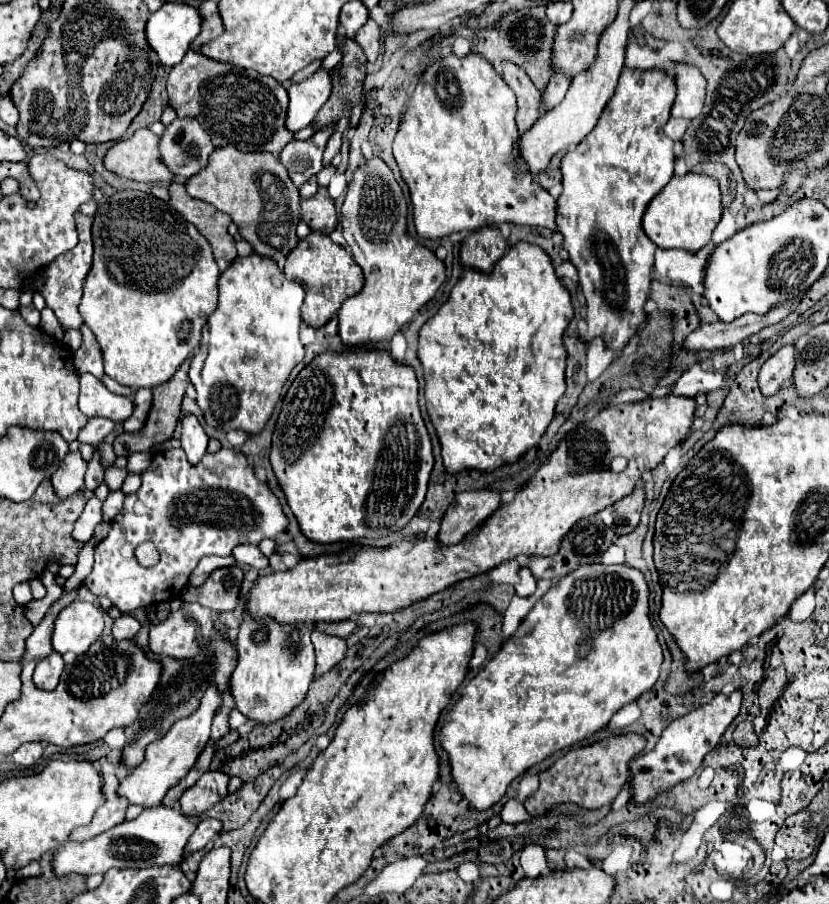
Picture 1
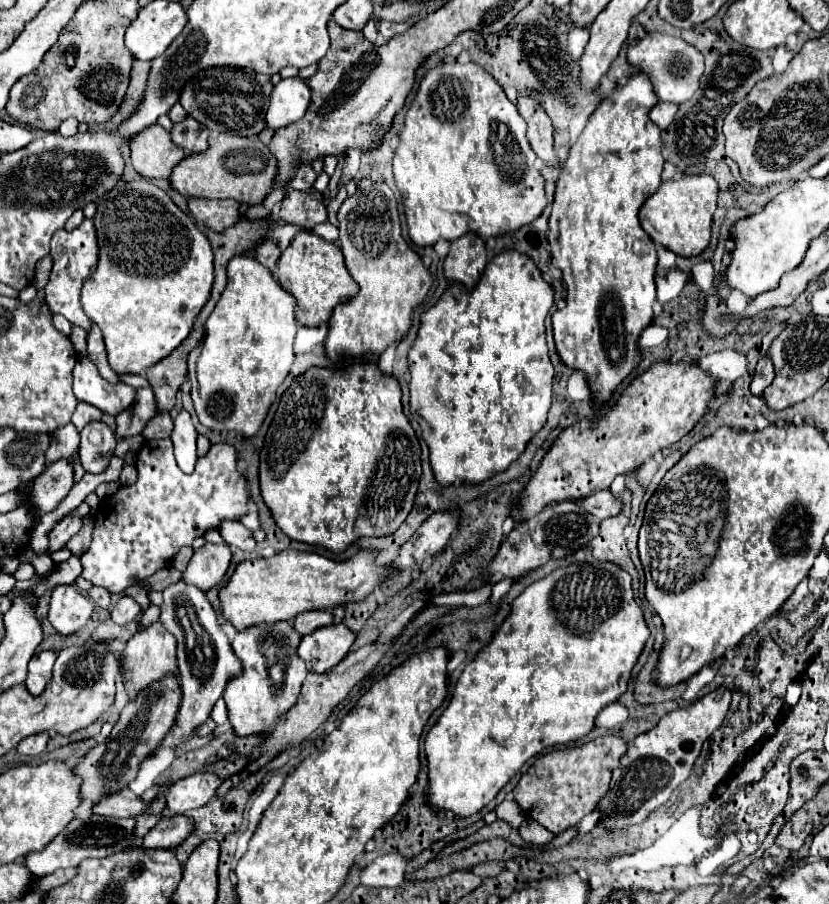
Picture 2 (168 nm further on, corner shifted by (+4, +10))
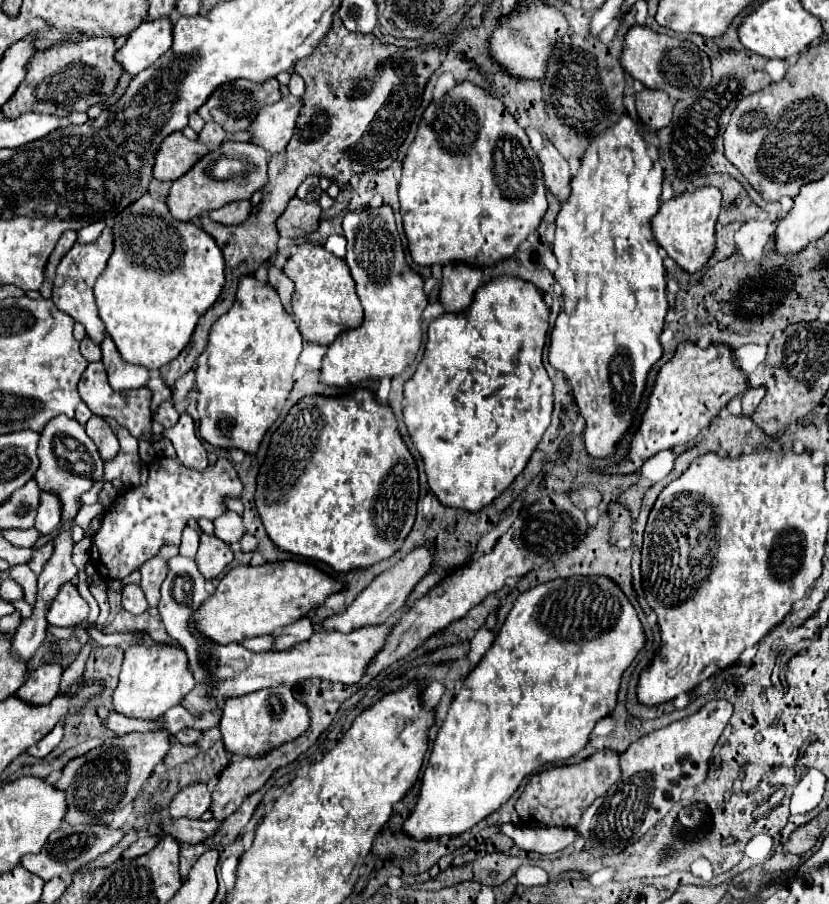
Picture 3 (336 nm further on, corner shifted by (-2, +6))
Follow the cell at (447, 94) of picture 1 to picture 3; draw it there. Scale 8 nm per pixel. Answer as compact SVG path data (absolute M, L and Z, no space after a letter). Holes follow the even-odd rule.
M470 81L456 83L440 101L426 107L416 139L406 153L398 197L408 249L418 265L466 261L468 265L488 267L514 255L518 245L538 229L548 209L540 159L532 151L526 131L516 125L500 97Z

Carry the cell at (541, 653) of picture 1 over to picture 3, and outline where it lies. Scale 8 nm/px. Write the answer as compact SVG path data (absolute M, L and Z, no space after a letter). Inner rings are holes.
M610 577L554 579L522 593L492 647L456 693L424 769L418 803L402 829L414 839L462 835L506 803L526 775L584 749L594 725L616 707L622 675L644 645L638 613Z

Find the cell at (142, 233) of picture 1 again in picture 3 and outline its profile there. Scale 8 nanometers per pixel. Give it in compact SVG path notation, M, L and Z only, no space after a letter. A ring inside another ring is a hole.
M144 193L138 201L128 205L112 219L114 253L108 267L94 285L94 297L100 311L100 319L106 325L108 335L116 343L124 361L132 365L144 365L146 369L160 369L178 357L188 345L198 319L218 299L224 287L224 259L216 241L192 221L176 221L162 199L154 199Z

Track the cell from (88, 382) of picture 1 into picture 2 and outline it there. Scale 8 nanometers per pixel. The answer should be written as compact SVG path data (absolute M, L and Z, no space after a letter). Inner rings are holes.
M82 357L74 367L74 395L78 401L90 403L102 413L118 415L134 403L136 389L124 383L110 385L100 377L94 363Z

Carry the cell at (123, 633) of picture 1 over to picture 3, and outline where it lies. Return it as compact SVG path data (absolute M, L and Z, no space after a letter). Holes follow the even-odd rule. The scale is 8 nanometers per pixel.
M126 585L122 591L122 607L132 615L142 615L148 609L148 601L138 585Z

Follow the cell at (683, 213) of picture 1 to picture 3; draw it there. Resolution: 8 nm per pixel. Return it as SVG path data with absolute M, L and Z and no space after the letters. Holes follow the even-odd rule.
M700 187L696 191L686 191L670 201L664 201L658 209L658 213L652 217L652 233L658 241L658 245L688 273L696 273L704 267L704 263L714 253L714 225L720 213L720 201L722 193L716 187Z

